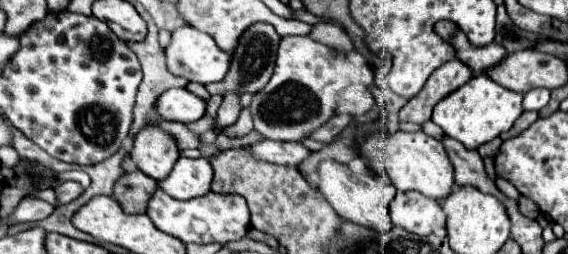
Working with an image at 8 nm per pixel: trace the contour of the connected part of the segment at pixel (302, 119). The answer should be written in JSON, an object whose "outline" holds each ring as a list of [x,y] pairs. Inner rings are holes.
{"outline":[[[283,37],[283,39],[281,39],[281,45],[279,45],[279,53],[277,53],[277,63],[275,63],[275,73],[273,73],[273,77],[271,77],[271,79],[269,79],[269,83],[267,83],[267,85],[265,85],[265,87],[263,87],[263,89],[261,89],[261,91],[259,91],[259,93],[255,93],[255,95],[253,95],[253,99],[251,99],[251,105],[249,105],[249,111],[251,111],[251,117],[253,117],[253,129],[255,129],[255,131],[257,131],[257,133],[261,133],[261,135],[263,135],[263,137],[265,137],[265,139],[273,139],[273,141],[303,141],[303,139],[307,139],[307,137],[309,137],[309,135],[311,135],[311,133],[313,133],[313,131],[315,131],[315,129],[319,129],[319,125],[325,125],[325,121],[329,121],[329,119],[331,119],[331,117],[333,117],[333,113],[334,113],[334,114],[348,114],[348,115],[349,115],[349,113],[337,113],[337,107],[336,107],[336,109],[335,109],[335,105],[337,105],[337,99],[339,99],[339,91],[343,91],[343,89],[345,89],[345,87],[351,87],[351,85],[365,85],[365,87],[368,87],[368,86],[372,86],[372,85],[373,85],[373,82],[374,82],[374,71],[373,71],[373,68],[372,68],[372,67],[371,67],[371,66],[370,66],[370,64],[369,64],[369,63],[368,63],[368,62],[367,62],[367,63],[366,63],[366,64],[364,64],[364,63],[363,63],[363,65],[357,65],[357,63],[355,63],[355,62],[350,62],[350,61],[349,61],[349,58],[347,58],[347,57],[346,57],[346,59],[345,59],[345,54],[346,54],[346,53],[341,53],[341,51],[335,51],[335,49],[331,49],[331,47],[327,47],[327,45],[323,45],[323,43],[317,43],[317,41],[313,41],[313,39],[311,39],[311,37]]]}

